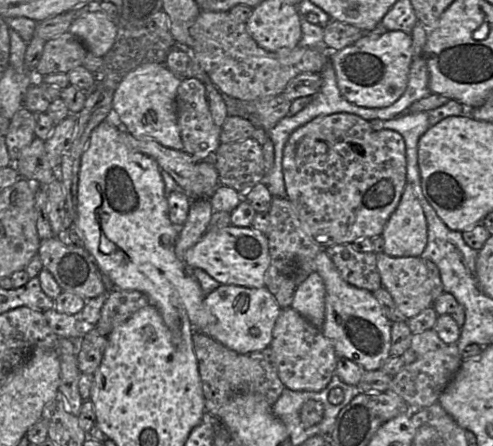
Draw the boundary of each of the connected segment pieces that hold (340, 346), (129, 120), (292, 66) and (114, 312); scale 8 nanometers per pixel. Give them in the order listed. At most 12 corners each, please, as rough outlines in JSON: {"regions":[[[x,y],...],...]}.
{"regions":[[[325,249],[323,335],[337,357],[379,370],[391,321],[372,292],[344,281]],[[164,63],[130,71],[112,109],[136,138],[182,151],[181,81]],[[201,11],[190,53],[222,95],[268,99],[331,52],[270,52],[229,12]],[[139,291],[106,295],[95,329],[107,337],[149,303]]]}

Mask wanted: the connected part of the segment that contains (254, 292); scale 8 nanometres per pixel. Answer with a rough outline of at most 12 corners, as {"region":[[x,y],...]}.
{"region":[[220,284],[202,333],[239,354],[270,346],[281,308],[266,287]]}

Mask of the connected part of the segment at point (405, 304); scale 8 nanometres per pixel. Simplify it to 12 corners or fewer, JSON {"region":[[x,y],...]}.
{"region":[[376,254],[405,320],[433,305],[421,257]]}

